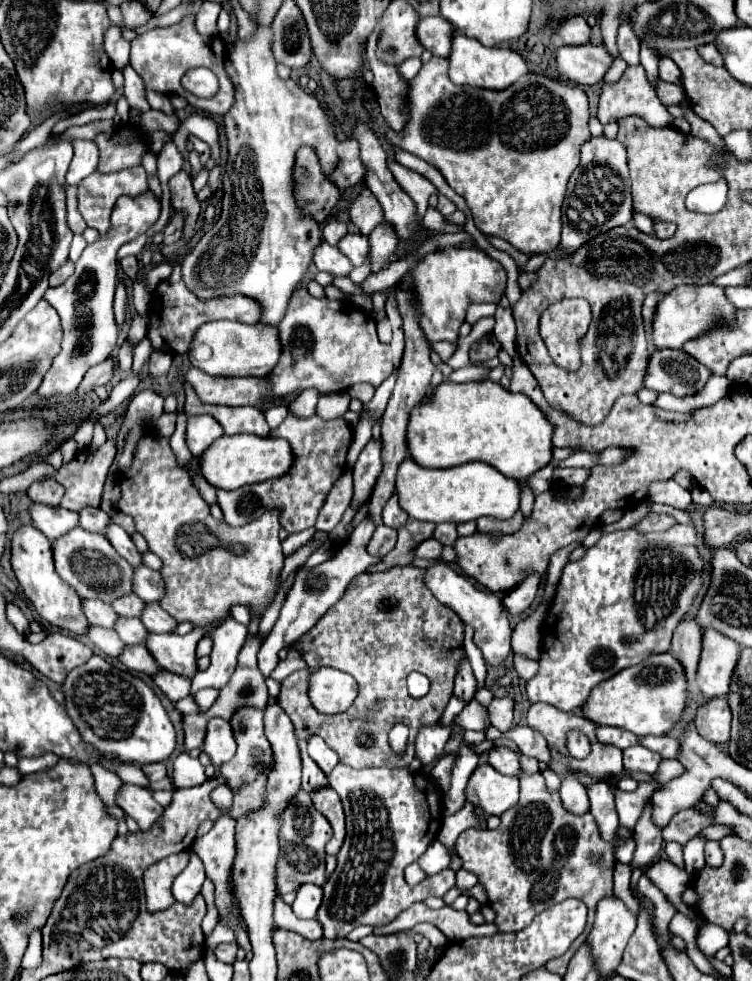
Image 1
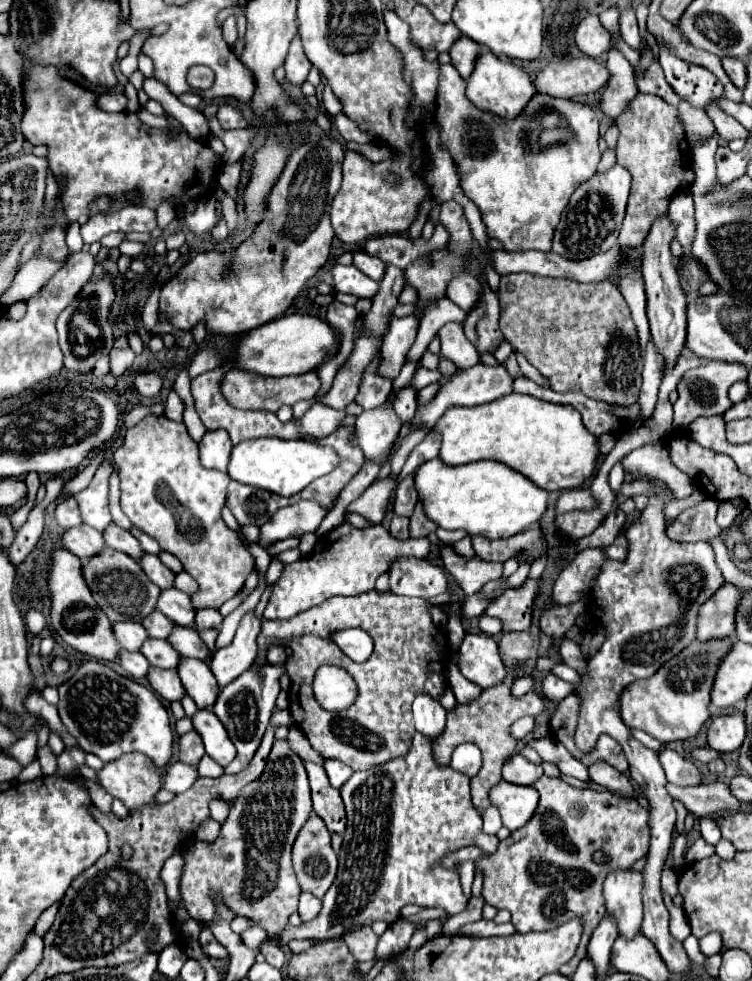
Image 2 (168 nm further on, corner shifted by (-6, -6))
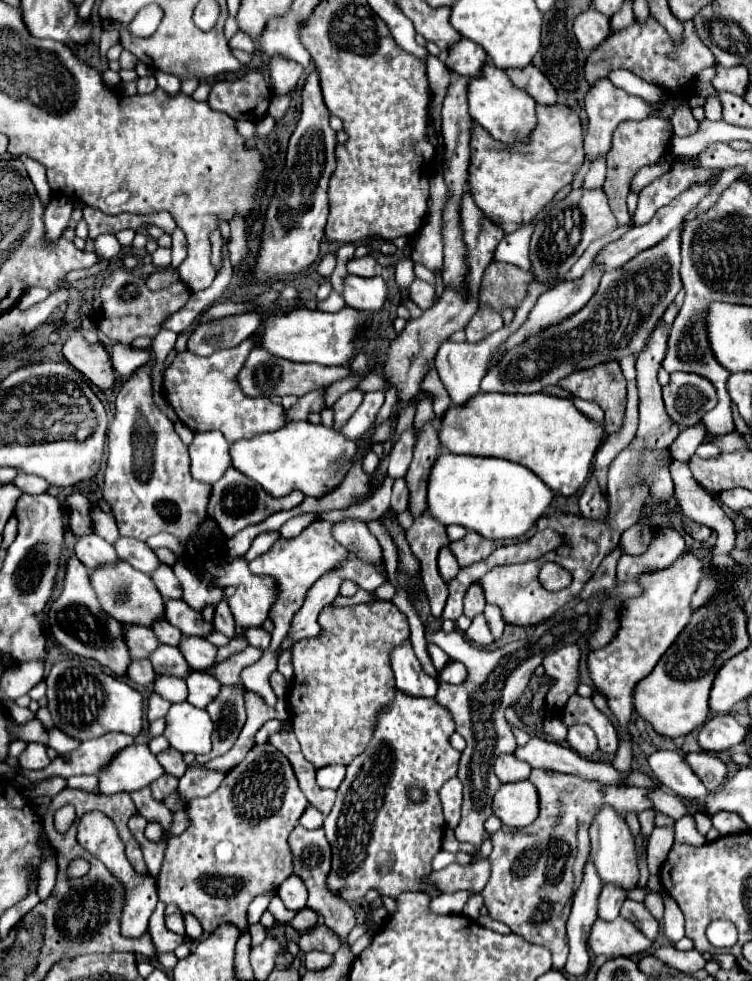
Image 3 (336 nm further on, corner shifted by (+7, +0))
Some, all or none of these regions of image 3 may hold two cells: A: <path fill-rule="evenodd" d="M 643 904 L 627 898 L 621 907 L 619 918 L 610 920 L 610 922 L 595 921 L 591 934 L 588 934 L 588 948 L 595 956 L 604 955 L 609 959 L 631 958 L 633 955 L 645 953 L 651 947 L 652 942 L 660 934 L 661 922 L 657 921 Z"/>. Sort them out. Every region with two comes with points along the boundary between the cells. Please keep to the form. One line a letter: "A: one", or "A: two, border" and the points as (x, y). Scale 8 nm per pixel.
A: two, border (620, 916), (629, 920), (652, 941)

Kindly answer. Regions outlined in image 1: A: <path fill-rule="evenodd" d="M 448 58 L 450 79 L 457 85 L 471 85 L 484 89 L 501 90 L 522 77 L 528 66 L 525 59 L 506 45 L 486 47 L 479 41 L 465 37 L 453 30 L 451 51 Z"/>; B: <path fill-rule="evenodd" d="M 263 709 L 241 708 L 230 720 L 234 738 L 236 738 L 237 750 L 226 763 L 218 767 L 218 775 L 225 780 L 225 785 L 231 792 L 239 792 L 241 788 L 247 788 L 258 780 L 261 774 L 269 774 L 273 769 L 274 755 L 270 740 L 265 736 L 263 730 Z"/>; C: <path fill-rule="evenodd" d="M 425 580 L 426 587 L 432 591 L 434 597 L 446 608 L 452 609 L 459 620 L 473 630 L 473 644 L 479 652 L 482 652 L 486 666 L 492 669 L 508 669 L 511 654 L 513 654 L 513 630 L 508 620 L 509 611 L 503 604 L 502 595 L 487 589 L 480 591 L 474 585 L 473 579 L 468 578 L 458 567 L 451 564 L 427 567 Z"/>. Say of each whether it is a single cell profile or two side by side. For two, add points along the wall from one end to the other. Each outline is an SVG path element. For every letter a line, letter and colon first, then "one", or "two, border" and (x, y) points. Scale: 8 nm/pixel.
A: one
B: one
C: one

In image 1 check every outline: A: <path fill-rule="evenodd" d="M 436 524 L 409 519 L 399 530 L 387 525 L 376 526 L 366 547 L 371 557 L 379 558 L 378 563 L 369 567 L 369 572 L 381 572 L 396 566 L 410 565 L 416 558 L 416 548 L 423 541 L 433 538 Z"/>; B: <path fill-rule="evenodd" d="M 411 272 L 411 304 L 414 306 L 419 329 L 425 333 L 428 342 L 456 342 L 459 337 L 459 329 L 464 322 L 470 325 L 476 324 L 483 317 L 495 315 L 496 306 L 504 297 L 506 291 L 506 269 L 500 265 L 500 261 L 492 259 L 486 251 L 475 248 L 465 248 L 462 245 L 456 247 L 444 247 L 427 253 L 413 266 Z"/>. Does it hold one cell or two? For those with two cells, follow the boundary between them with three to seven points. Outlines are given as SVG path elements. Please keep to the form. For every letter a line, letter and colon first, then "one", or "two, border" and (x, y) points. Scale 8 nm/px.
A: two, border (397, 530), (395, 544), (379, 559)
B: two, border (495, 306), (492, 303), (473, 303), (465, 312), (465, 321)

